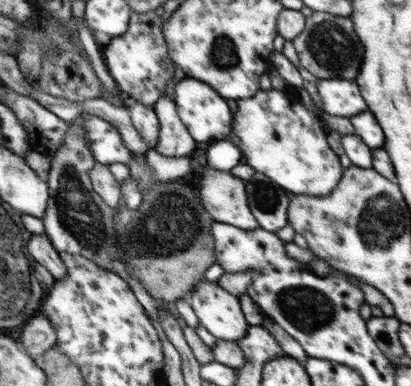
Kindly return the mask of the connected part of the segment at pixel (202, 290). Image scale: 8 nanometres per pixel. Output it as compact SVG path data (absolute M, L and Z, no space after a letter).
M204 279L203 282L199 282L192 290L188 300L198 316L200 324L205 326L215 338L237 343L247 334L250 325L244 317L240 300L225 287Z

